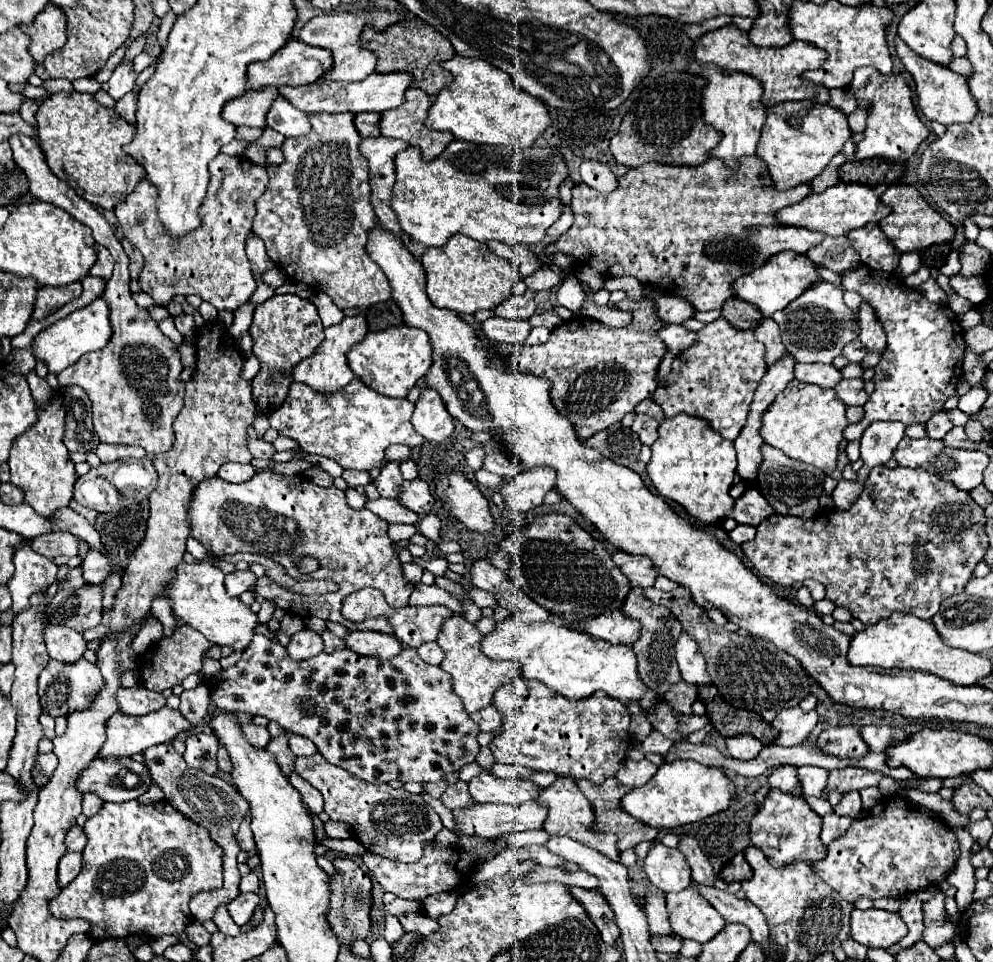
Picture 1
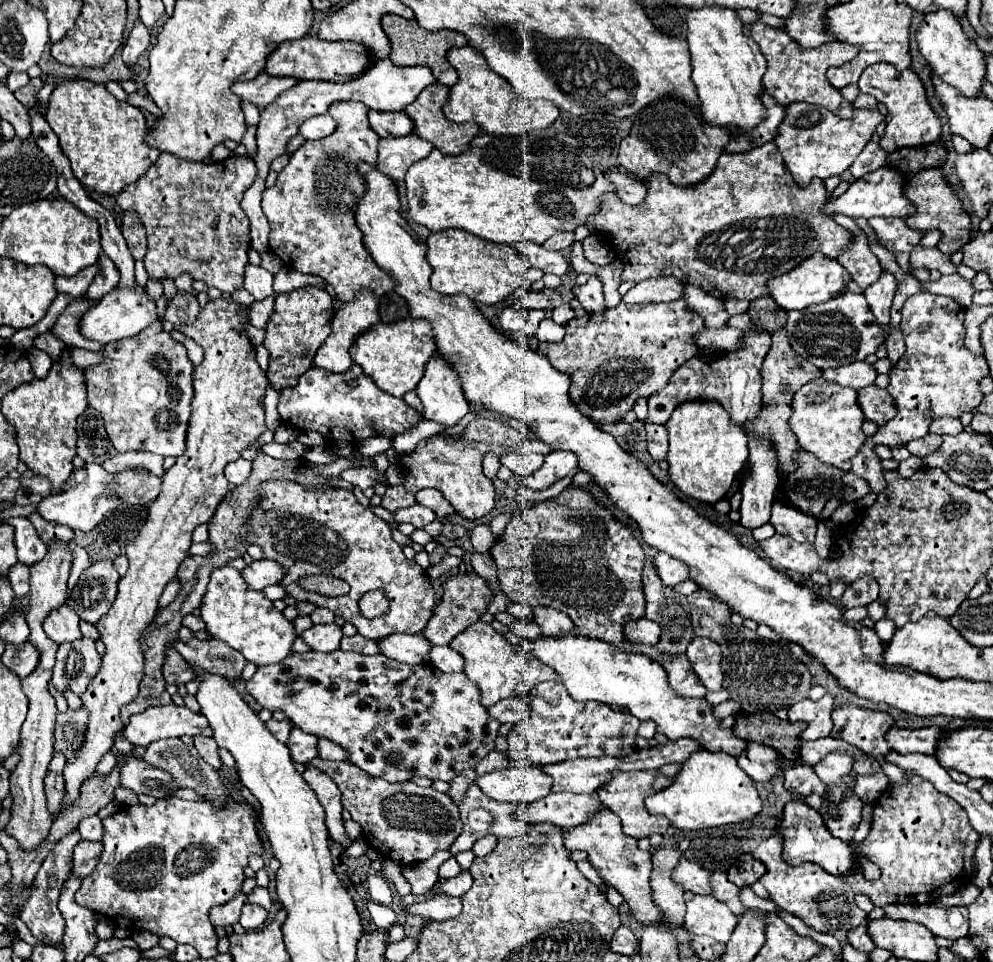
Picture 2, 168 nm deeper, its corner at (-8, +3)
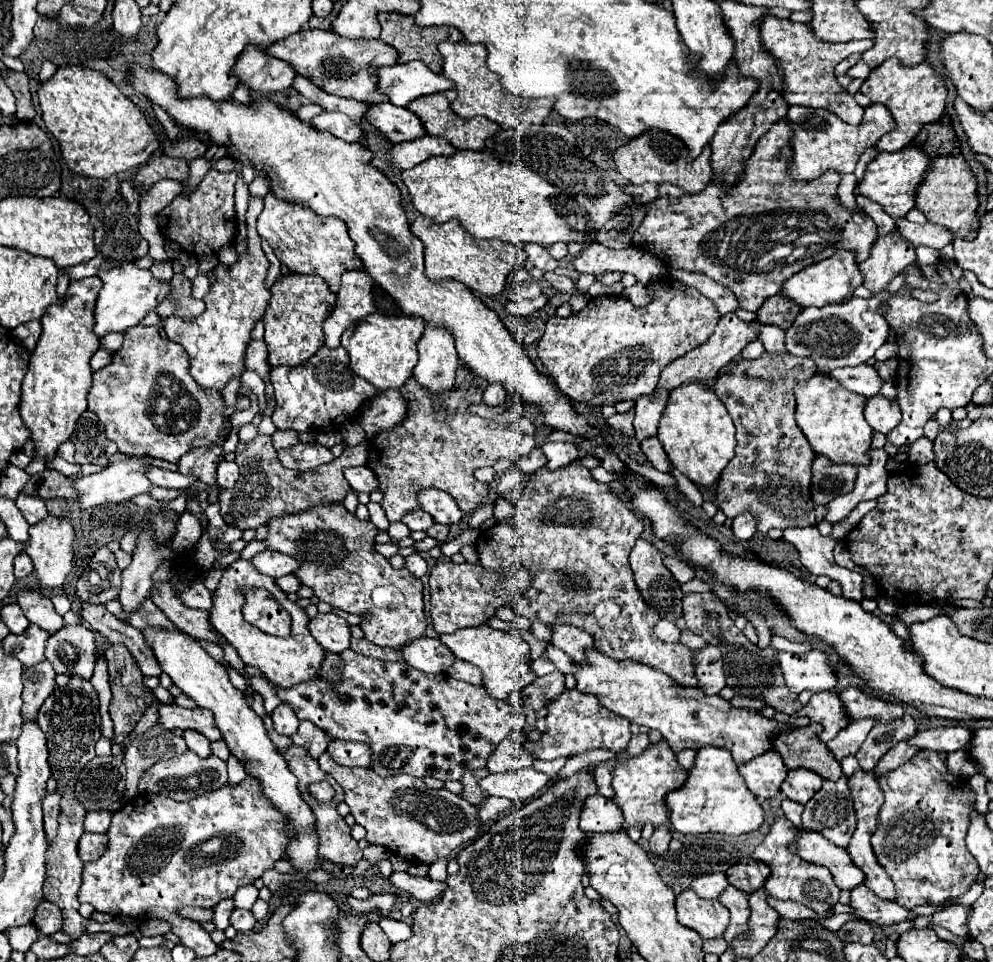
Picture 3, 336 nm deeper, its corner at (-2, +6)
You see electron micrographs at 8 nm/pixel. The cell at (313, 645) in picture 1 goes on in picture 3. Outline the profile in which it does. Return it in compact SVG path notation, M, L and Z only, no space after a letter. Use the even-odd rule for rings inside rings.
M317 614L309 622L309 630L313 638L327 650L327 652L343 652L351 644L351 626L345 618L337 614Z

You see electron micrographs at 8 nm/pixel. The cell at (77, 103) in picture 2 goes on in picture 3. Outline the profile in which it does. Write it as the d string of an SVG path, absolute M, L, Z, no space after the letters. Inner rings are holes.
M59 66L47 82L39 84L37 96L47 130L59 140L61 154L67 166L81 176L109 178L113 174L131 170L139 164L145 164L161 146L155 130L149 126L141 108L135 106L127 96L123 96L123 92L97 70L83 66Z

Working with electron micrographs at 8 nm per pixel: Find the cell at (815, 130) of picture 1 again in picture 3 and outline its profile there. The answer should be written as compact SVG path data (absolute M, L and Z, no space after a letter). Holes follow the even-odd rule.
M871 104L865 108L865 118L861 126L851 126L829 110L803 108L803 106L789 106L787 118L795 132L793 136L795 154L793 154L793 162L789 170L789 174L795 180L813 180L821 176L825 170L835 170L841 174L853 172L863 150L875 146L883 134L891 132L897 126L891 112L881 104Z

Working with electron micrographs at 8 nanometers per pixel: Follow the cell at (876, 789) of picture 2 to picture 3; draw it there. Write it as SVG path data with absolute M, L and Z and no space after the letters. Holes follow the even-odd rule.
M907 742L897 744L895 748L891 748L891 752L887 752L887 754L881 758L881 762L877 764L877 768L873 770L875 776L879 778L881 774L885 774L885 772L889 772L889 770L895 770L895 768L903 766L903 764L905 764L907 760L911 760L917 752L919 752L917 746L911 746L911 744L907 744Z

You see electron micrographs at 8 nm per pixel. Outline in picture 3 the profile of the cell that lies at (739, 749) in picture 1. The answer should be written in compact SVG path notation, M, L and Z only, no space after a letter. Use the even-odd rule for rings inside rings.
M765 752L749 764L741 764L739 774L757 798L773 798L781 790L781 782L787 776L787 766L777 752Z

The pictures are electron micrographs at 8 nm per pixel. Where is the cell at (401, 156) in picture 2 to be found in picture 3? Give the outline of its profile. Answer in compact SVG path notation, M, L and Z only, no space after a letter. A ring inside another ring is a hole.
M421 136L417 140L411 142L403 142L403 144L395 144L391 148L391 162L401 168L401 170L409 170L421 162L425 162L427 158L433 156L453 156L457 150L443 138L437 136Z

